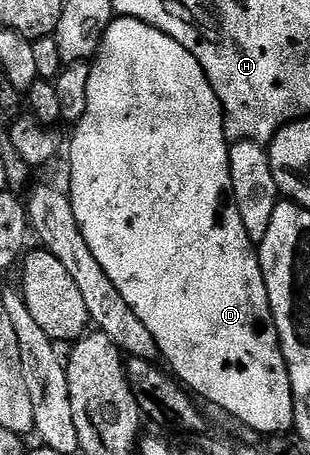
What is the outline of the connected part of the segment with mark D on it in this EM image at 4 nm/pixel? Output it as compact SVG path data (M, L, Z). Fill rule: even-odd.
M114 17L111 25L105 30L105 35L101 37L101 49L97 51L95 61L90 65L89 79L87 80L87 106L85 108L85 115L77 121L74 130L77 131L74 132L73 139L70 142L68 139L67 142L67 150L69 146L69 186L67 185L67 193L73 205L75 220L79 224L79 232L83 232L83 240L87 240L87 248L91 248L91 252L95 255L95 260L99 260L99 265L102 266L103 272L107 272L107 276L111 276L111 284L115 284L115 288L119 288L120 294L123 295L123 300L127 300L127 304L131 304L131 312L135 312L135 316L139 316L139 320L143 320L143 324L147 324L147 332L151 332L151 336L155 336L155 344L157 345L160 357L162 359L166 358L169 361L170 367L168 366L168 369L172 371L177 381L192 391L198 399L204 400L206 398L211 405L218 406L221 410L226 410L231 417L238 418L243 425L250 426L253 430L258 430L259 433L263 434L262 436L284 435L286 432L292 431L293 393L291 392L291 376L289 375L289 369L281 351L281 341L275 328L273 309L267 296L267 284L263 280L261 255L258 247L247 236L247 228L243 228L243 220L239 217L239 208L233 199L231 168L229 167L230 143L225 137L225 109L219 104L219 96L215 96L215 92L211 88L211 84L207 80L207 76L203 72L199 60L195 60L195 56L191 56L191 52L187 52L187 48L183 48L183 44L171 40L171 36L167 36L159 28L155 28L138 18Z

